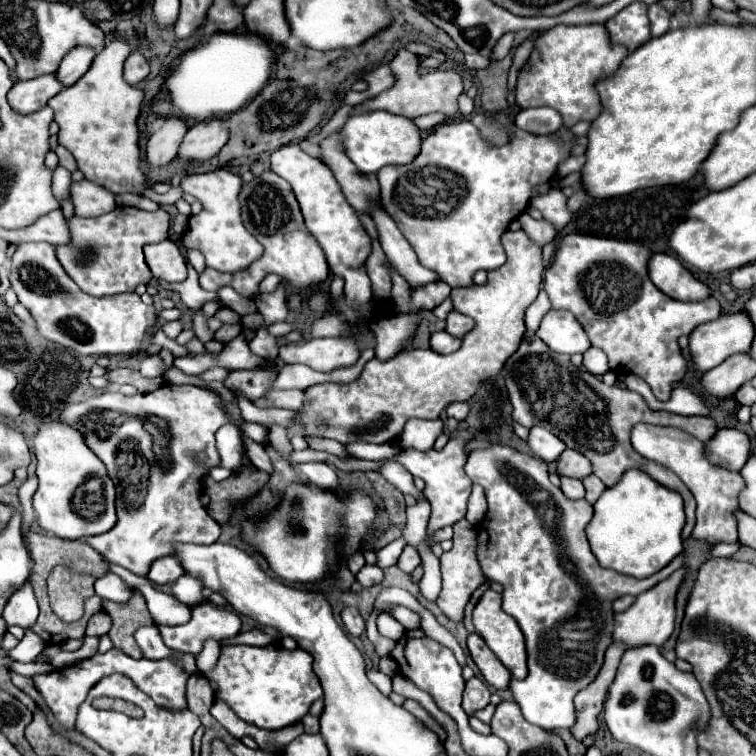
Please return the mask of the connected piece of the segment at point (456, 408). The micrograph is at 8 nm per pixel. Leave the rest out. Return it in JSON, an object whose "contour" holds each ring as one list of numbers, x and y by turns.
{"contour":[[453,402,449,408,447,408,447,416,453,416,455,420,465,420,467,414,469,414,471,406,467,402]]}

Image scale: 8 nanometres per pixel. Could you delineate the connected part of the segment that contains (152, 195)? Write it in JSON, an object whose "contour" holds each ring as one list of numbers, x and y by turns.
{"contour":[[180,186,177,188,171,188,169,193,160,195,154,192,154,190,145,190,145,192,139,192,139,194,143,194,143,196,147,196,147,198,152,199,157,202,159,205,163,204,175,204,177,200,181,199,183,196,183,190]]}

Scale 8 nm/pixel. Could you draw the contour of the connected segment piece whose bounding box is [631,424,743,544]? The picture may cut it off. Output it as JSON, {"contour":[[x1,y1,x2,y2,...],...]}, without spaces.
{"contour":[[637,424,631,430,631,444,633,448,647,460,657,462,671,472,675,472,683,484,691,490,695,502,697,502,697,524,693,528,693,538,707,544,737,542,737,522,731,514,737,508,737,494,743,490,743,478,739,472,725,470,721,466,715,466,705,456,705,446,691,434,669,428,669,426,653,426,653,424]]}

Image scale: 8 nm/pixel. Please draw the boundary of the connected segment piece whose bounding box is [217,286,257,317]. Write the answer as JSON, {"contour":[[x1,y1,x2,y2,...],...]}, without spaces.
{"contour":[[225,286,218,290,219,299,241,317,257,311,255,302,239,295,231,287]]}

